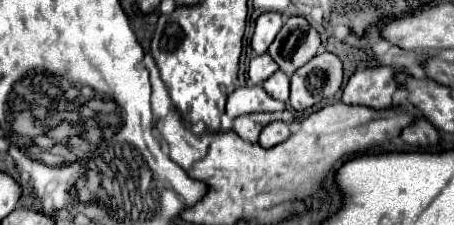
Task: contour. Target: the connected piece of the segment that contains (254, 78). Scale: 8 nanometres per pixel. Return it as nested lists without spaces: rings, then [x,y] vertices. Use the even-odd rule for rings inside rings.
[[[263,54],[263,56],[255,56],[251,62],[249,62],[249,80],[253,84],[261,84],[265,82],[271,74],[275,74],[279,70],[279,66],[275,64],[275,60],[269,56],[269,54]]]

